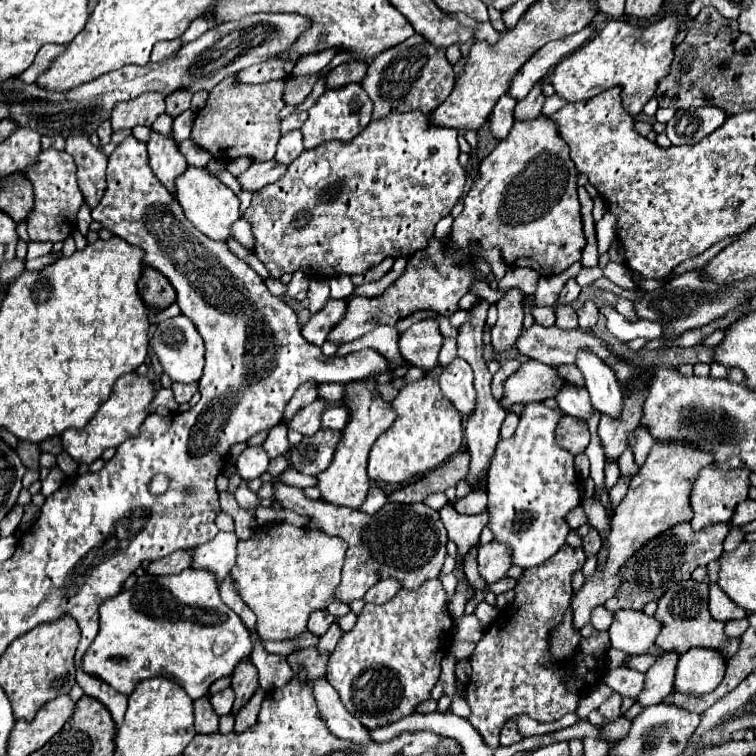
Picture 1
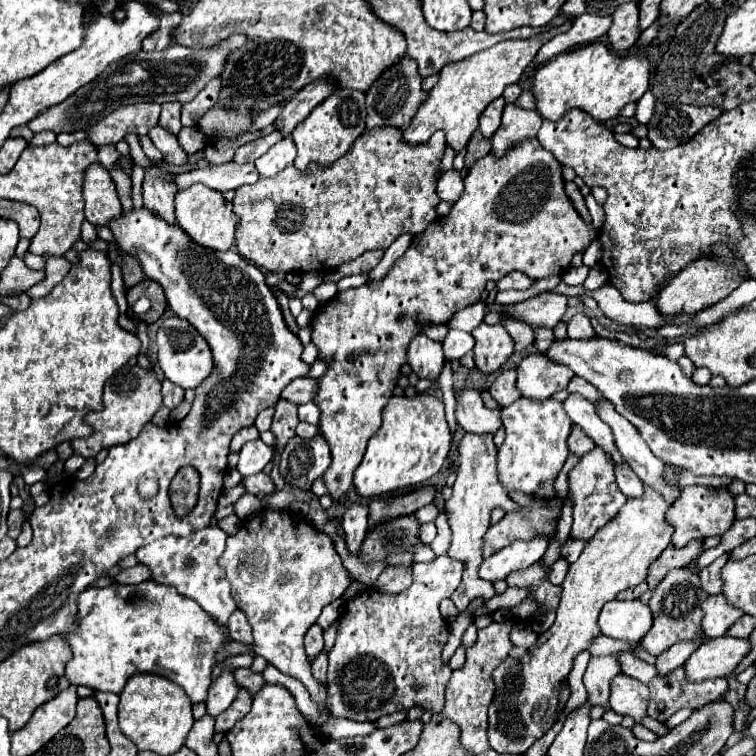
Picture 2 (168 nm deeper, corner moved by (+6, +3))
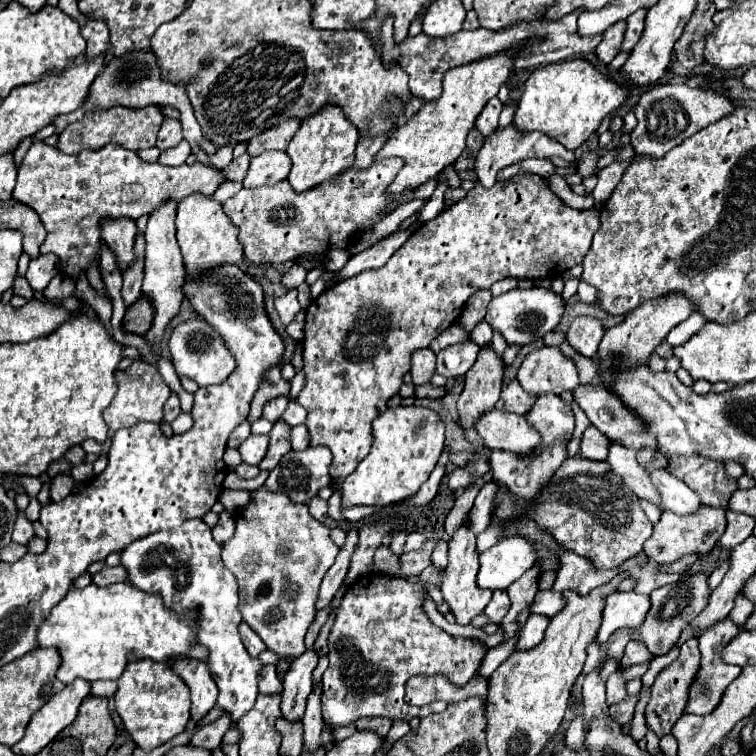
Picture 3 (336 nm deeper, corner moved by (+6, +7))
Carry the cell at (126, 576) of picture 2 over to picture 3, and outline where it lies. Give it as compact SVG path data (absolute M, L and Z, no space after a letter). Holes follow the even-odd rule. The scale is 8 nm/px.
M105 566L101 572L93 574L93 582L97 586L109 586L109 584L117 584L117 582L127 582L127 572L121 566L115 566L115 568Z

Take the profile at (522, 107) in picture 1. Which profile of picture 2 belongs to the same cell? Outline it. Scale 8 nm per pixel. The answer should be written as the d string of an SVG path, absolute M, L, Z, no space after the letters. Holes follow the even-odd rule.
M507 104L503 110L501 126L491 138L491 154L495 158L501 158L509 148L517 146L519 142L535 138L541 122L543 120L541 116L537 116L535 110L523 110L515 104Z

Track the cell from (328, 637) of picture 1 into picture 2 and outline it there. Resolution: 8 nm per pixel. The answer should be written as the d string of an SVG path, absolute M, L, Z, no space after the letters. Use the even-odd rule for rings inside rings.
M321 652L321 654L317 656L317 660L313 660L311 672L313 672L313 678L315 678L319 684L327 684L327 654L325 654L325 652Z

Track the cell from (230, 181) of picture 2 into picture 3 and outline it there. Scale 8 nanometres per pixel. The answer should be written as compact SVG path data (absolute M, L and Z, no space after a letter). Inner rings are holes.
M33 142L17 170L13 200L31 206L39 214L47 230L41 252L57 254L63 272L77 278L99 254L99 220L103 216L127 216L137 220L157 208L163 200L181 202L193 192L213 196L223 182L227 182L227 178L223 170L215 166L205 166L201 162L195 162L193 166L183 164L179 168L163 166L159 162L151 164L141 160L133 150L117 144L107 144L99 150L81 150L79 154L65 154L45 142Z

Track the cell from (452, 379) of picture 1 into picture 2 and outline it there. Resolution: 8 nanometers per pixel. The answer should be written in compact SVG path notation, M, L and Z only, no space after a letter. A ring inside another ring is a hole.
M463 390L457 396L457 422L465 432L495 434L503 426L501 408L489 410L477 390Z

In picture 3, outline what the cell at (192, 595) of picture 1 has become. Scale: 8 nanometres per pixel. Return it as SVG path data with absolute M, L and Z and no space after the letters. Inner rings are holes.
M129 582L125 584L111 584L111 586L95 586L89 584L85 588L71 588L69 594L51 610L51 614L43 620L43 624L37 630L39 646L57 646L61 652L61 666L57 670L57 678L65 684L73 682L75 678L83 680L119 680L123 670L129 664L129 658L151 658L155 662L165 662L177 676L183 678L183 682L191 690L191 716L195 720L201 720L217 700L217 686L213 682L213 676L209 672L207 662L199 662L189 658L189 650L197 642L197 620L195 612L173 612L171 608L165 608L161 604L161 596L141 592L139 588L133 588Z

